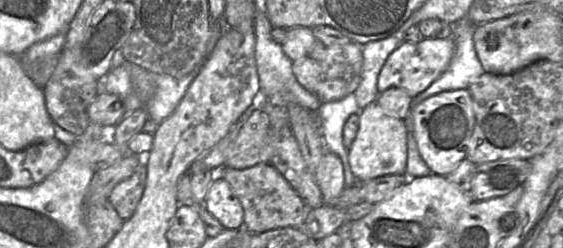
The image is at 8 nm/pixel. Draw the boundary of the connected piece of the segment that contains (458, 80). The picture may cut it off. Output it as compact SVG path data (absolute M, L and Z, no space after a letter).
M467 17L445 25L453 38L455 51L447 69L422 93L411 101L411 109L426 98L444 91L467 89L485 73L474 48L473 33L476 28Z

